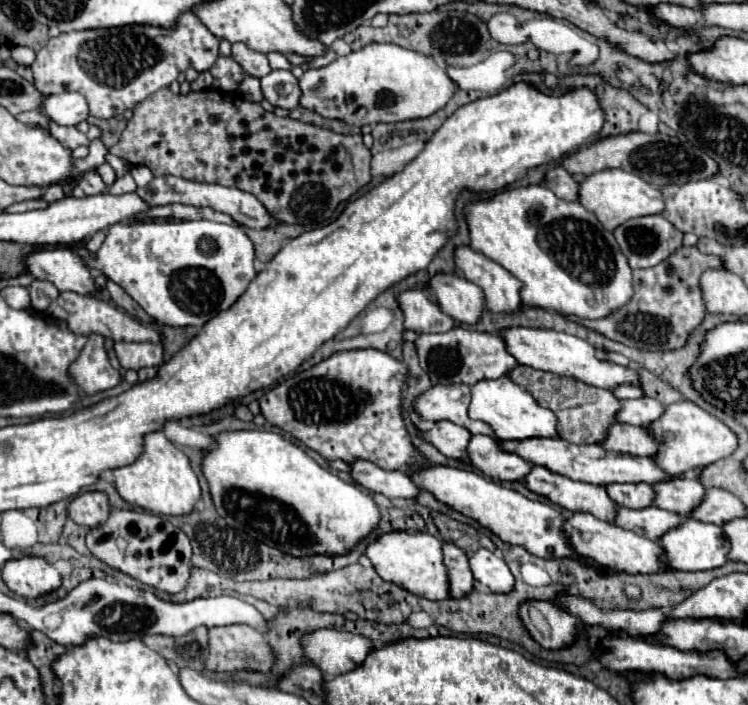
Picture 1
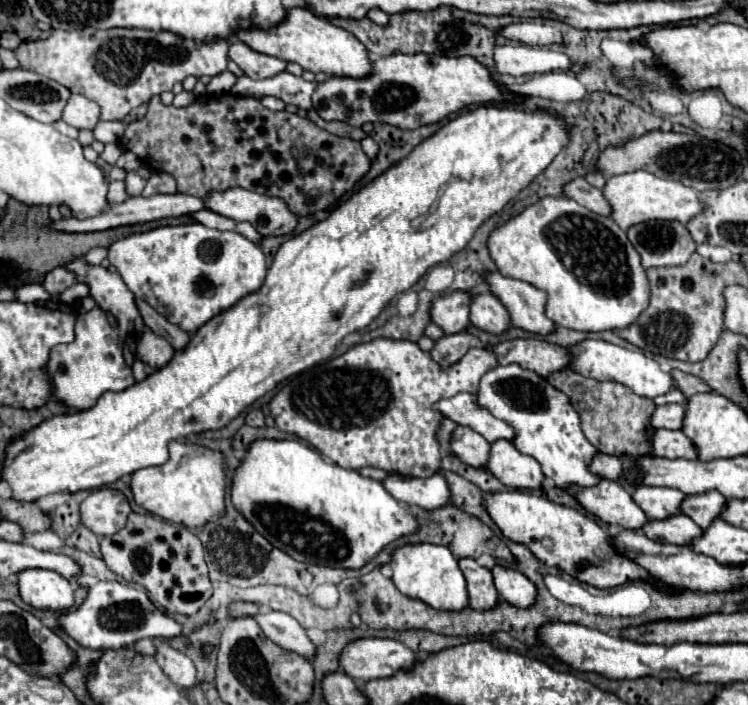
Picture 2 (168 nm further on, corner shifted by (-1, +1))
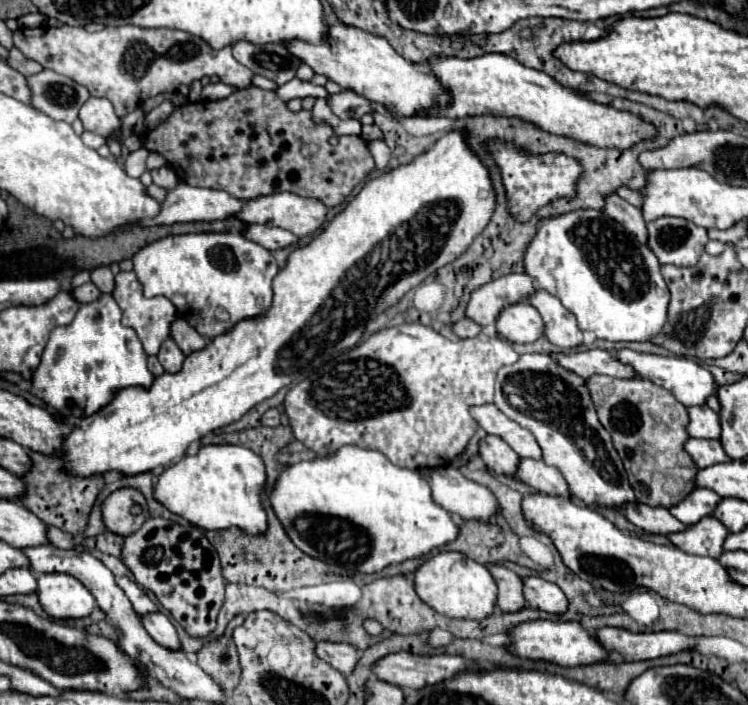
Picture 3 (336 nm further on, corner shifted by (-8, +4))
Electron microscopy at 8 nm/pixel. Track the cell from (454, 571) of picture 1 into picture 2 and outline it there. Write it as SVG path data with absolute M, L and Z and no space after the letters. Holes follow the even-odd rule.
M460 559L460 569L468 583L470 593L470 607L478 611L488 611L498 605L500 597L494 587L492 571L486 567L480 567L474 559Z

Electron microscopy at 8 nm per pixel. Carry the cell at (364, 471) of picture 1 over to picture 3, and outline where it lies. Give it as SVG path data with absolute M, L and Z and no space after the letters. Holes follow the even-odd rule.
M453 466L433 470L431 492L435 504L447 512L459 514L463 520L487 522L499 512L493 492L471 482Z

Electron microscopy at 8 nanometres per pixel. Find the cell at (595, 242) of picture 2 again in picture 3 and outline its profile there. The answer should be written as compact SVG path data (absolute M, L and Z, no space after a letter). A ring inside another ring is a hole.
M579 208L553 218L539 218L535 236L525 248L523 256L525 274L535 280L537 288L543 288L557 296L561 304L577 318L581 330L591 330L597 338L619 340L651 340L667 320L669 290L661 276L661 264L657 256L641 244L629 230L609 218L601 210Z

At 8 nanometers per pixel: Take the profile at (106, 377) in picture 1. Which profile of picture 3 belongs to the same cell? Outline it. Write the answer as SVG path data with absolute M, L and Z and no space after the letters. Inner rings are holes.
M101 294L95 302L81 304L69 326L51 332L41 364L31 380L33 394L67 418L83 418L101 410L119 388L149 388L153 374L147 370L147 354L135 330L121 324L121 316L123 310L111 294Z

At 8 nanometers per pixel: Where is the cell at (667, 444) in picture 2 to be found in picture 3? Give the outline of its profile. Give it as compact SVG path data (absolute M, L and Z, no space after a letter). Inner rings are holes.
M687 438L687 444L683 444L685 452L691 456L691 460L699 466L711 466L719 462L727 462L729 456L723 452L719 440L699 440L699 438Z

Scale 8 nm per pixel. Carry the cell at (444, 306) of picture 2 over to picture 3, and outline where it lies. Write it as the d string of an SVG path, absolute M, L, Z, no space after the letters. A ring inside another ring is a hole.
M527 274L501 276L473 290L465 308L465 316L477 322L479 326L495 324L495 318L503 306L521 302L531 292L535 292L535 286Z

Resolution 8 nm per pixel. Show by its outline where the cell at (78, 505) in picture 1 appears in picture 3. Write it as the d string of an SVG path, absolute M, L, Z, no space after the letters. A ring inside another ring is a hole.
M119 488L111 492L101 504L101 518L109 532L129 536L139 530L143 520L149 516L145 498L135 488Z

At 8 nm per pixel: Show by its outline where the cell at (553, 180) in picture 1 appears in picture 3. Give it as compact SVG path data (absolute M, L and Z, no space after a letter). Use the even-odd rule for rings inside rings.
M611 194L611 196L605 196L603 210L607 216L623 224L639 242L647 242L647 228L645 228L645 220L639 208L631 206L627 200L619 198L617 194Z

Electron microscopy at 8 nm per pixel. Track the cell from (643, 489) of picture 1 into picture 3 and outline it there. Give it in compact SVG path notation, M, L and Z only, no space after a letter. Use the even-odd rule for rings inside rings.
M695 488L683 500L669 506L669 512L685 526L691 526L697 520L701 520L703 516L711 516L711 512L719 500L721 498L715 492L711 492L707 488Z

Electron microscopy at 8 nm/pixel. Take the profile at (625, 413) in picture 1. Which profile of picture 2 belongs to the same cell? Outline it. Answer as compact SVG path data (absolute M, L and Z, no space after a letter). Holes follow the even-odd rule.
M676 403L656 407L656 411L652 415L652 427L656 427L656 429L682 429L684 413L686 413L686 407L676 405Z

